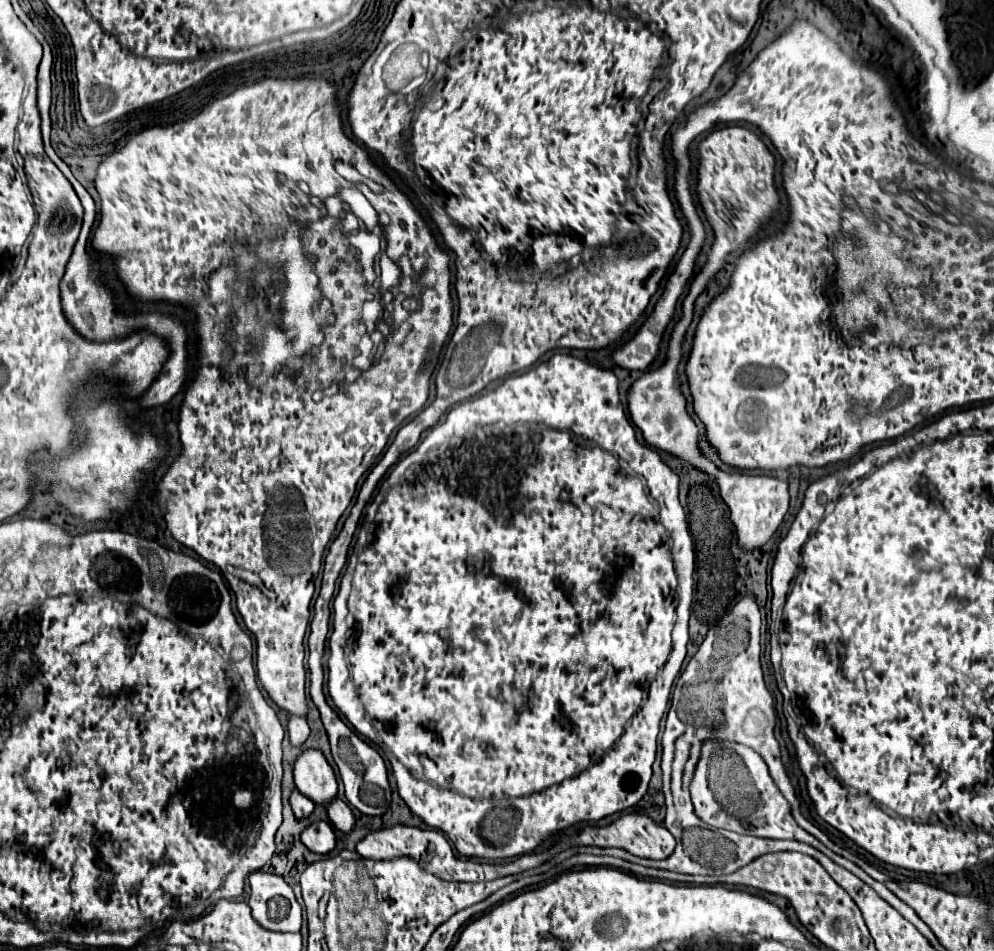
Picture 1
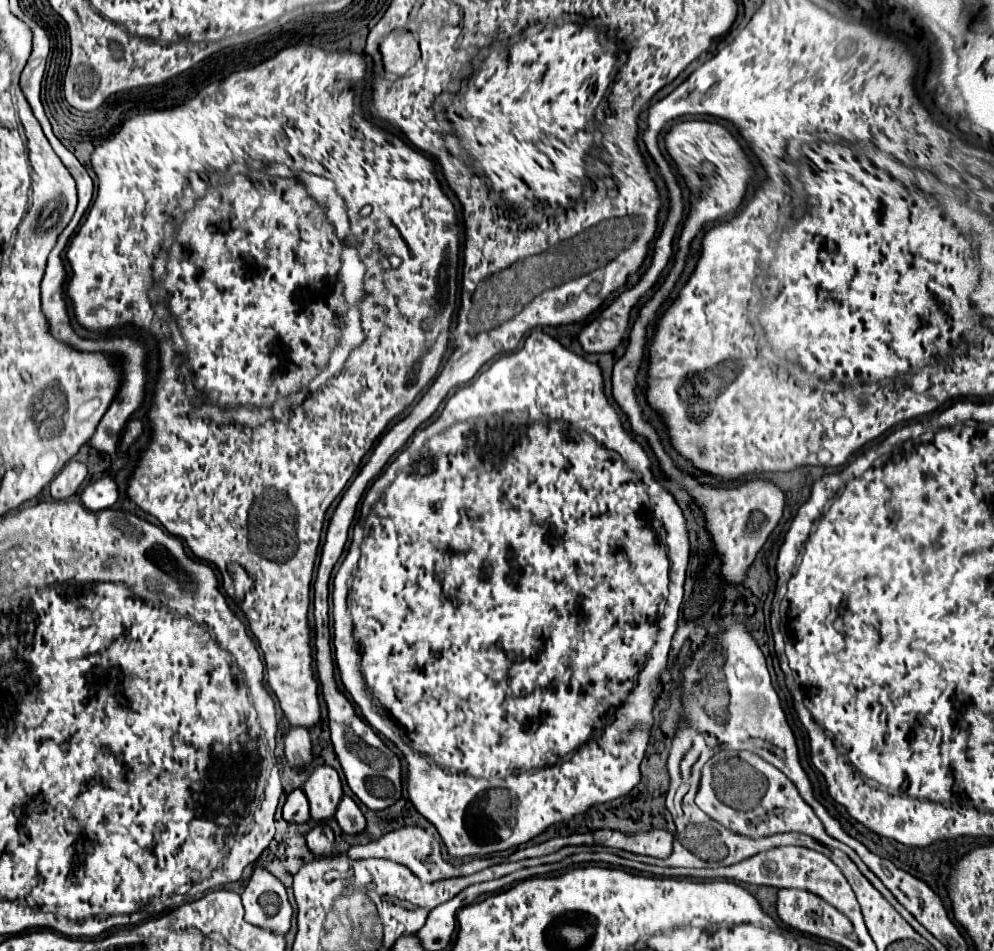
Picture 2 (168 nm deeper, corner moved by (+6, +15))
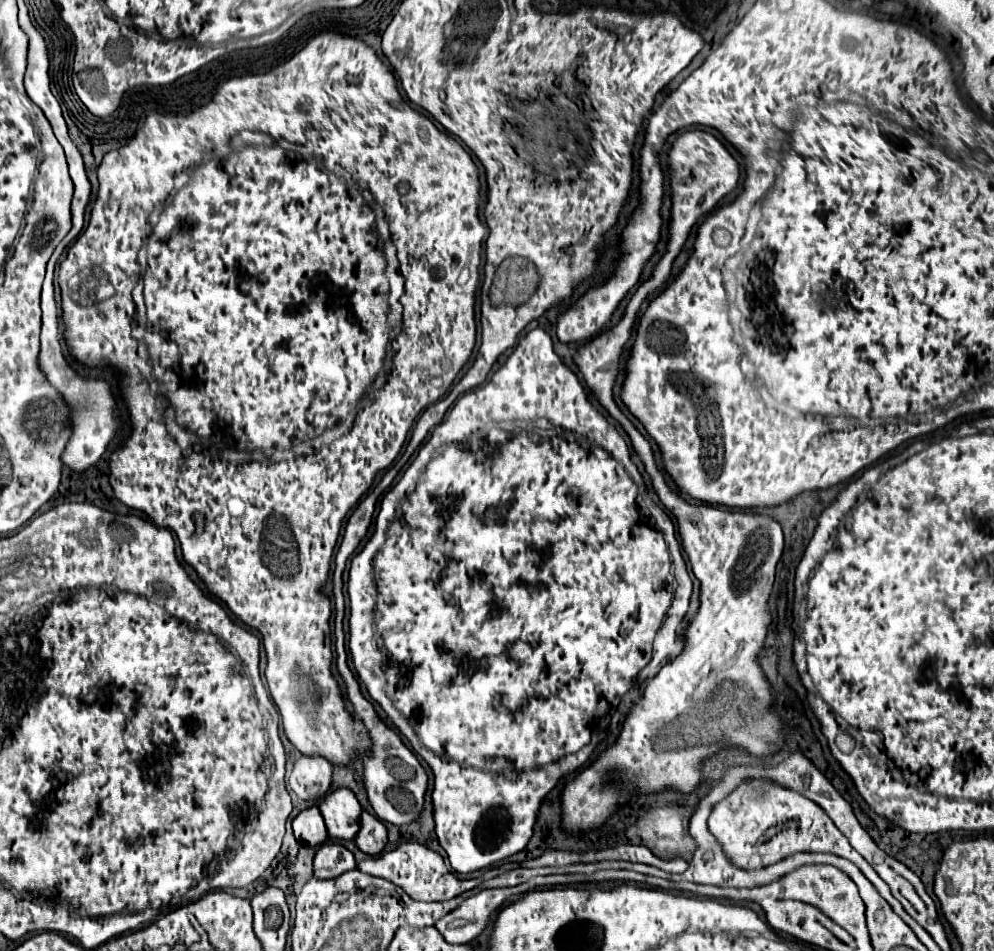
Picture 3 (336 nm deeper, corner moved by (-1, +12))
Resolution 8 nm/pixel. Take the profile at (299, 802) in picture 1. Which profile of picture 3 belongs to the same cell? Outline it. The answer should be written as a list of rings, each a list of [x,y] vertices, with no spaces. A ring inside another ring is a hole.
[[[315,805],[303,809],[293,819],[293,831],[295,831],[295,837],[309,847],[317,847],[327,839],[327,829],[325,829],[323,817]]]

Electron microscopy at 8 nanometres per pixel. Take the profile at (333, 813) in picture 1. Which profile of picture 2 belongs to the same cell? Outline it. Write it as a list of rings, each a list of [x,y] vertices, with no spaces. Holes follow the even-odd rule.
[[[350,796],[342,798],[342,804],[338,806],[338,812],[336,812],[336,822],[346,834],[360,834],[362,830],[366,830],[366,818]]]

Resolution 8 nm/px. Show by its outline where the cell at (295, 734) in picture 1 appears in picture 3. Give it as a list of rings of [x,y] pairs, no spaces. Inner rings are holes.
[[[301,755],[293,765],[289,785],[303,801],[325,797],[331,787],[331,763],[319,755]]]

